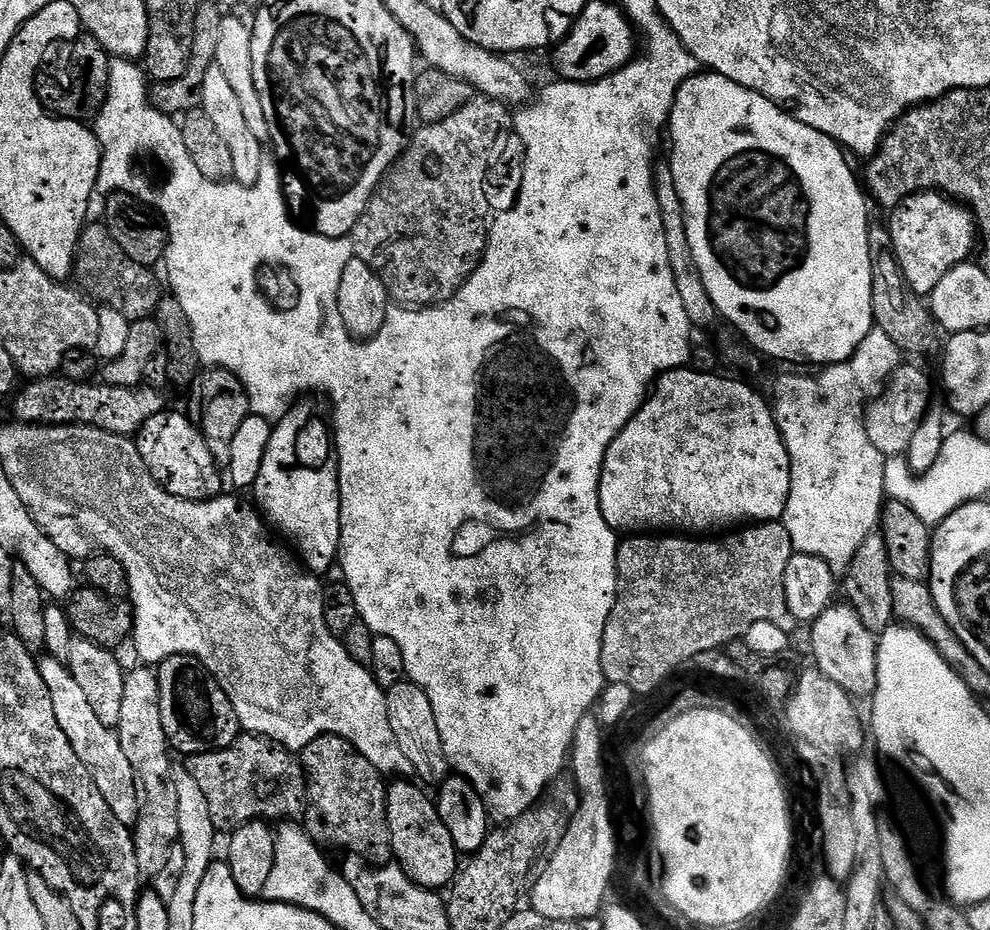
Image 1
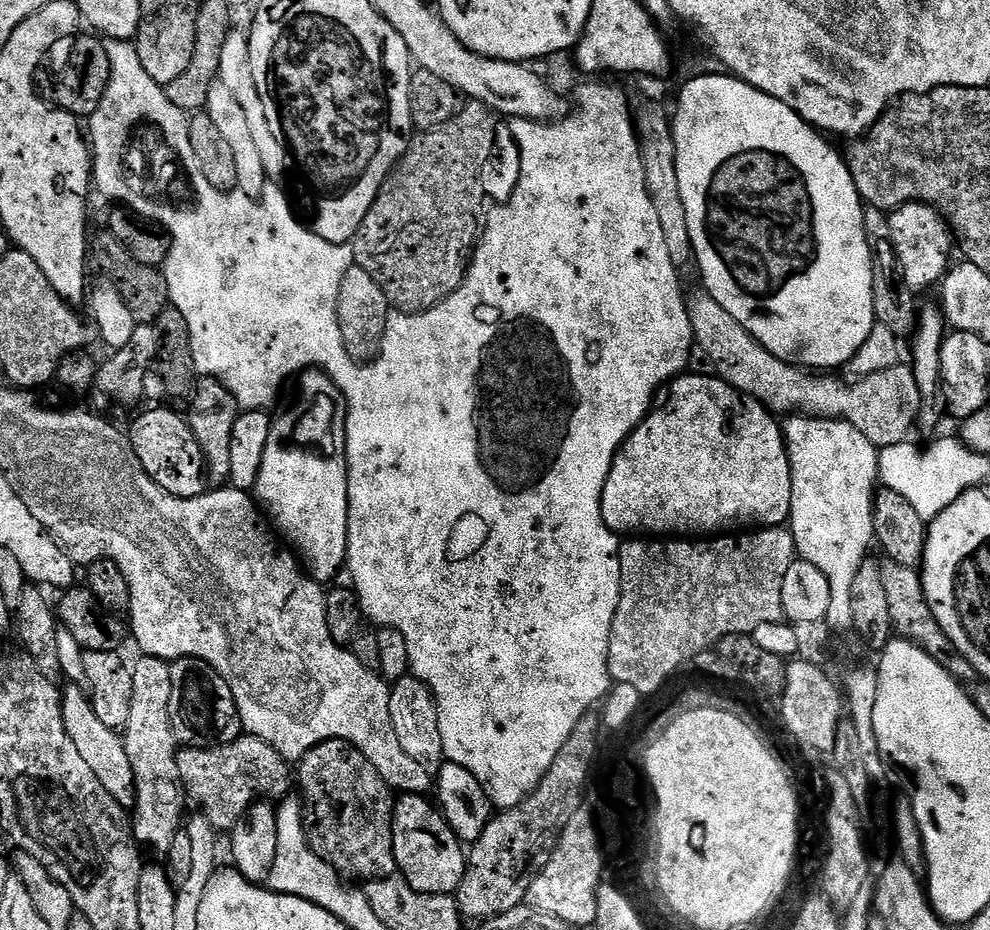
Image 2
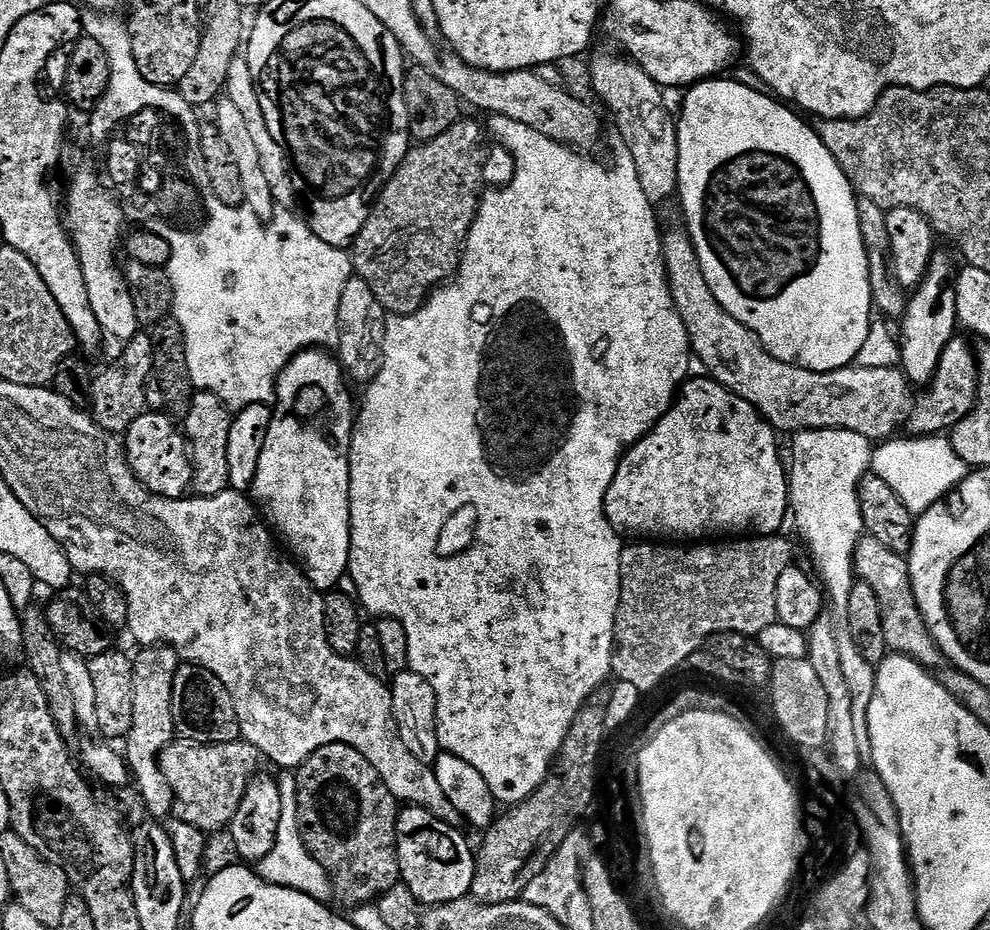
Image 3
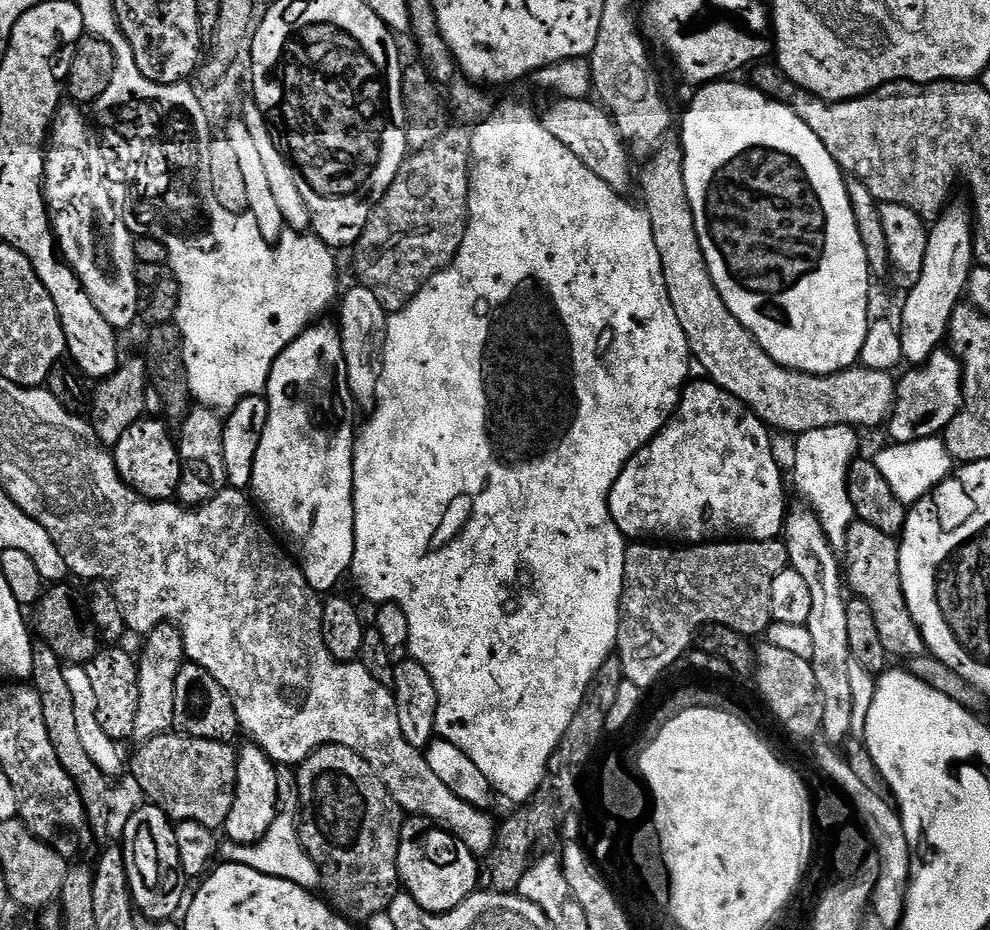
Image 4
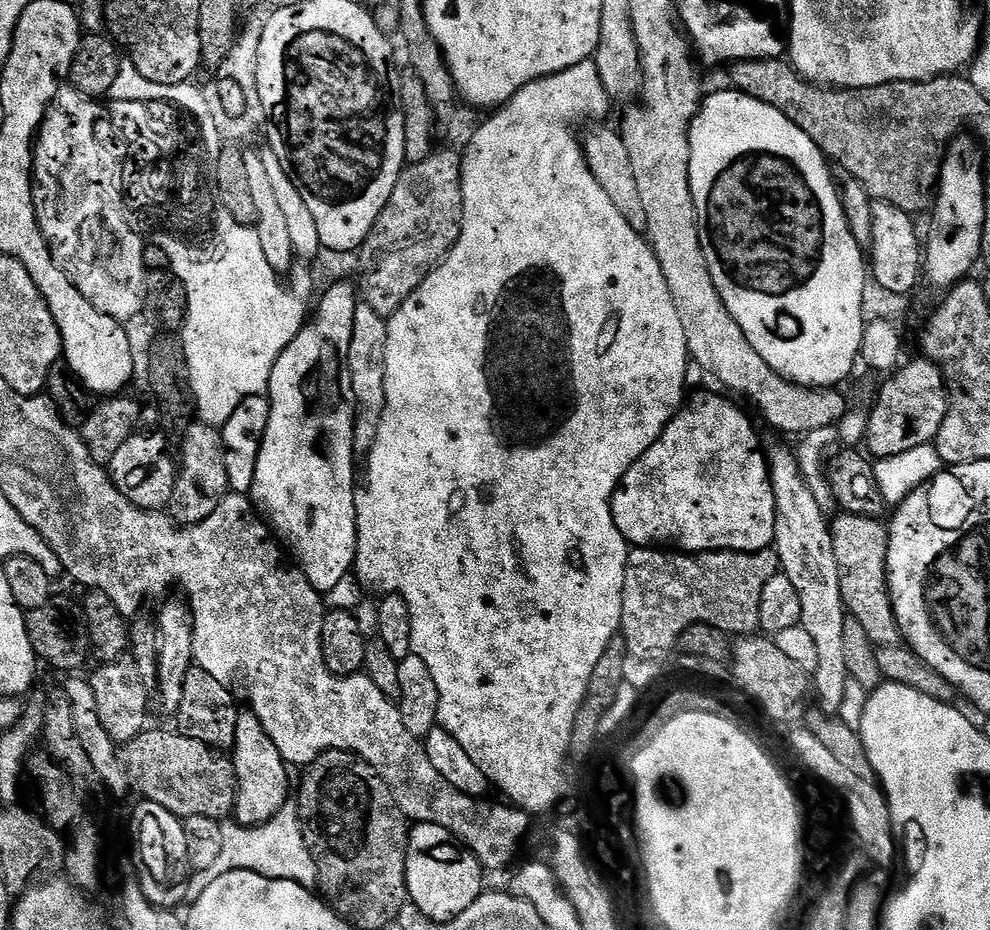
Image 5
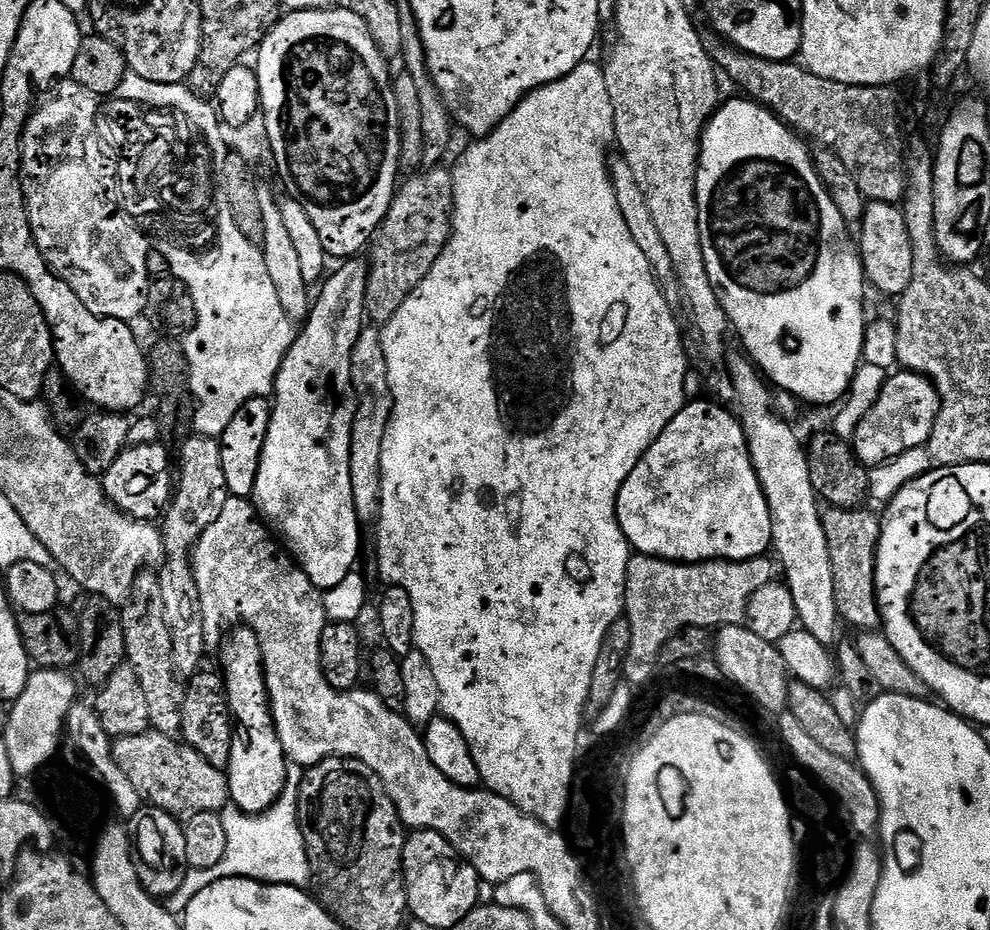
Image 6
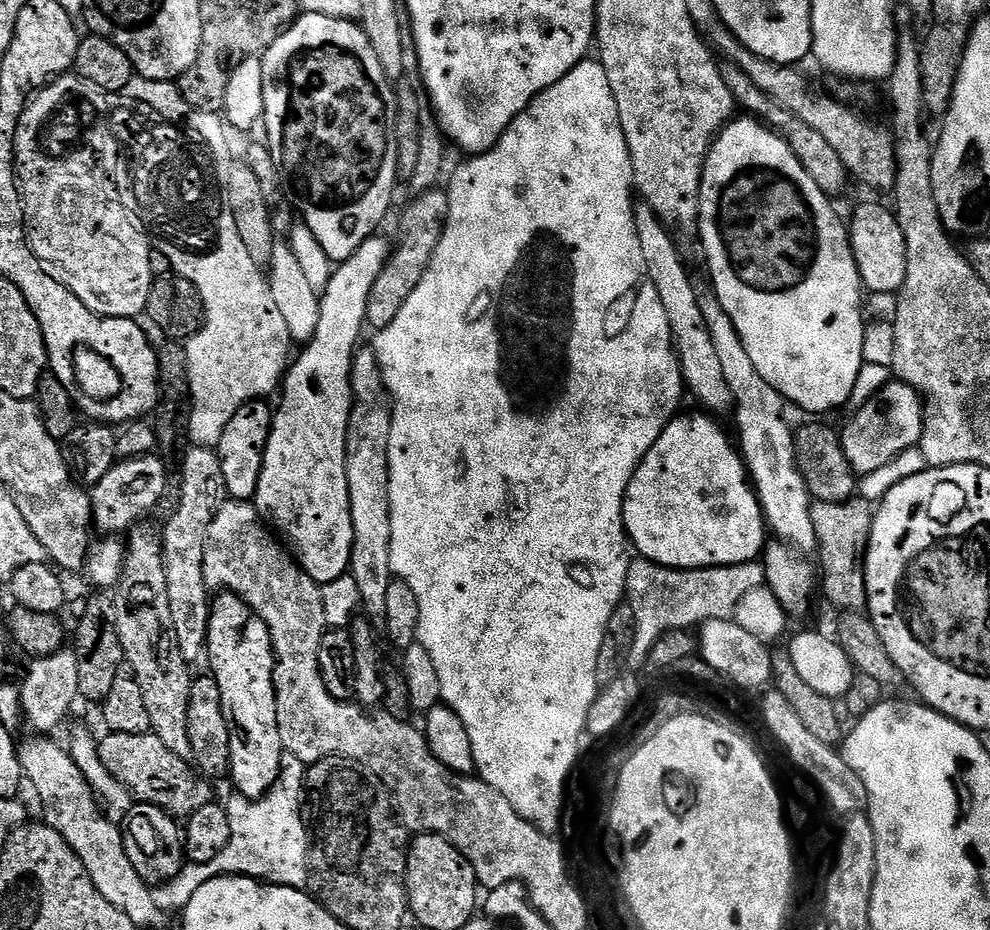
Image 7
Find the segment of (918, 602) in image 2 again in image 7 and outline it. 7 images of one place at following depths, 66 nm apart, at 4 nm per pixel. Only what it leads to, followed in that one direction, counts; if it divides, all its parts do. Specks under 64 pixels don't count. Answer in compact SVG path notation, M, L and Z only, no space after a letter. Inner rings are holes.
M863 498L842 502L815 501L812 506L812 521L816 535L815 555L820 556L818 582L824 588L824 596L837 608L837 613L861 612L868 606L864 555L868 553L868 539L872 529L874 508Z

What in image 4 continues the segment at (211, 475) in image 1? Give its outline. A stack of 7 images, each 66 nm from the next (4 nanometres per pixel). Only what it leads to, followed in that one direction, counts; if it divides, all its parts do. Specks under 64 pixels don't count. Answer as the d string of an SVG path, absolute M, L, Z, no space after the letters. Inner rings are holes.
M142 418L134 422L134 426L130 426L114 446L118 474L148 500L168 502L180 490L180 450L173 433L172 436L168 433L167 426L160 418Z

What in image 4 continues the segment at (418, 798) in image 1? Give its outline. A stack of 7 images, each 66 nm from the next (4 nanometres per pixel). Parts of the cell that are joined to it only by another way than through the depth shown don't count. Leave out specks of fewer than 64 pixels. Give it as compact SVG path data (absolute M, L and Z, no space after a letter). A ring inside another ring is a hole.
M409 815L402 826L400 845L398 846L398 870L403 891L409 892L427 912L449 912L454 910L466 897L477 891L476 879L481 879L482 868L478 865L478 858L457 836L453 836L447 828L441 828L439 824L433 824L424 816Z

